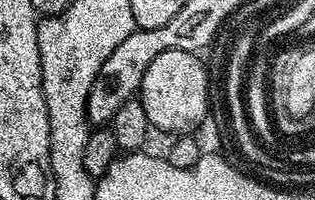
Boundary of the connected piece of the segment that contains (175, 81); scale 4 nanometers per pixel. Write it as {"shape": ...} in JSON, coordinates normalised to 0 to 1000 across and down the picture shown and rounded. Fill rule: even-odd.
{"shape":[[[521,250],[470,330],[451,395],[444,495],[457,570],[470,570],[479,645],[552,660],[556,685],[625,665],[625,640],[654,600],[667,540],[667,400],[654,340],[613,260]]]}

